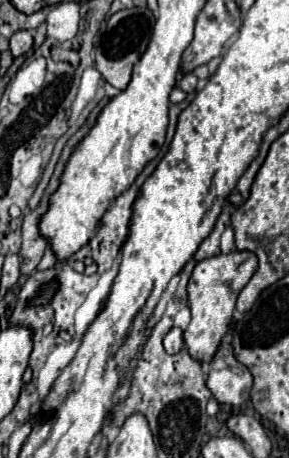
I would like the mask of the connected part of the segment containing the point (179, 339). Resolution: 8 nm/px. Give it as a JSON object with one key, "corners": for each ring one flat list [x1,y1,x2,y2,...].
{"corners":[[173,327,173,329,165,335,163,345,165,345,165,351,167,351,169,355,179,353,179,349,183,347,183,331,181,331,179,327]]}

